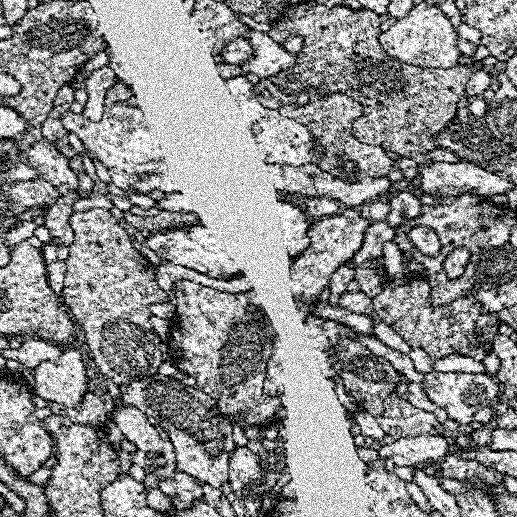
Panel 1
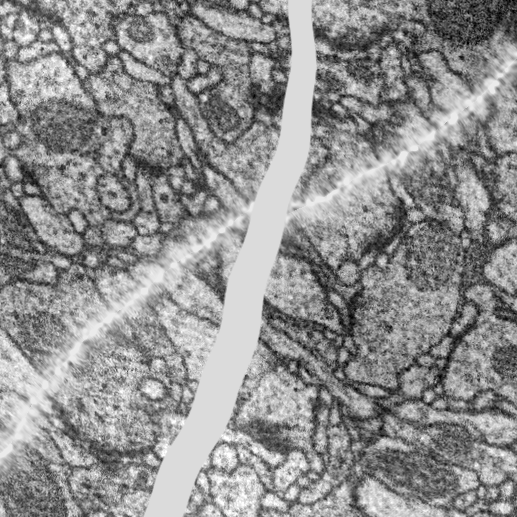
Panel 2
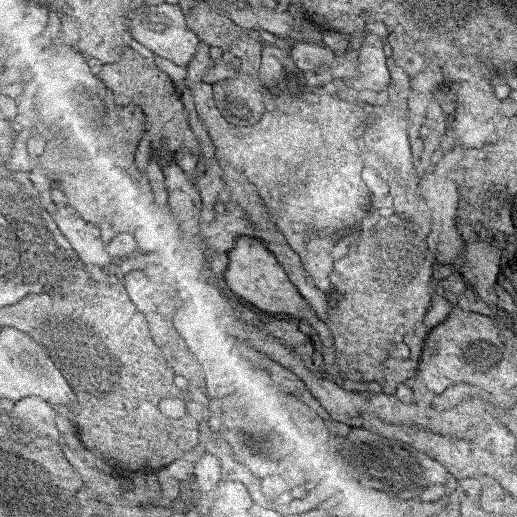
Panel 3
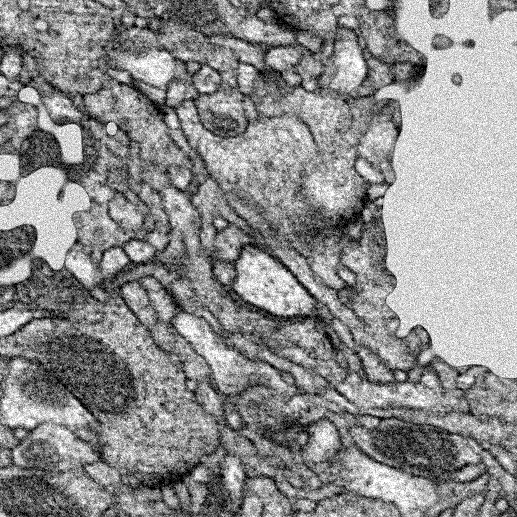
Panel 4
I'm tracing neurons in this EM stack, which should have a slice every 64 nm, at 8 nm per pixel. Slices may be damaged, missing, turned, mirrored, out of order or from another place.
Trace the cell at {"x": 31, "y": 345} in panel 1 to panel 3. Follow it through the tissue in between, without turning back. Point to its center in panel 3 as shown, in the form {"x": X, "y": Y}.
{"x": 505, "y": 301}

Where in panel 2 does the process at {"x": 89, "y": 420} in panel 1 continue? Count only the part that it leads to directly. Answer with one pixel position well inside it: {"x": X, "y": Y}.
{"x": 498, "y": 230}

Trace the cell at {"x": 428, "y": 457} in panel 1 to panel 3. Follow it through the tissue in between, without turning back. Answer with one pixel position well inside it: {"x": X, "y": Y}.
{"x": 279, "y": 23}

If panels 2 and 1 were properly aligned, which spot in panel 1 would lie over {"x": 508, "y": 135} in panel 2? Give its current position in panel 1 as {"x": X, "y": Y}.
{"x": 128, "y": 486}

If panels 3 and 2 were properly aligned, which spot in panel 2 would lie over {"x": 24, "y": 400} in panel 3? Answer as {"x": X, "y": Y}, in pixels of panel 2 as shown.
{"x": 0, "y": 394}

